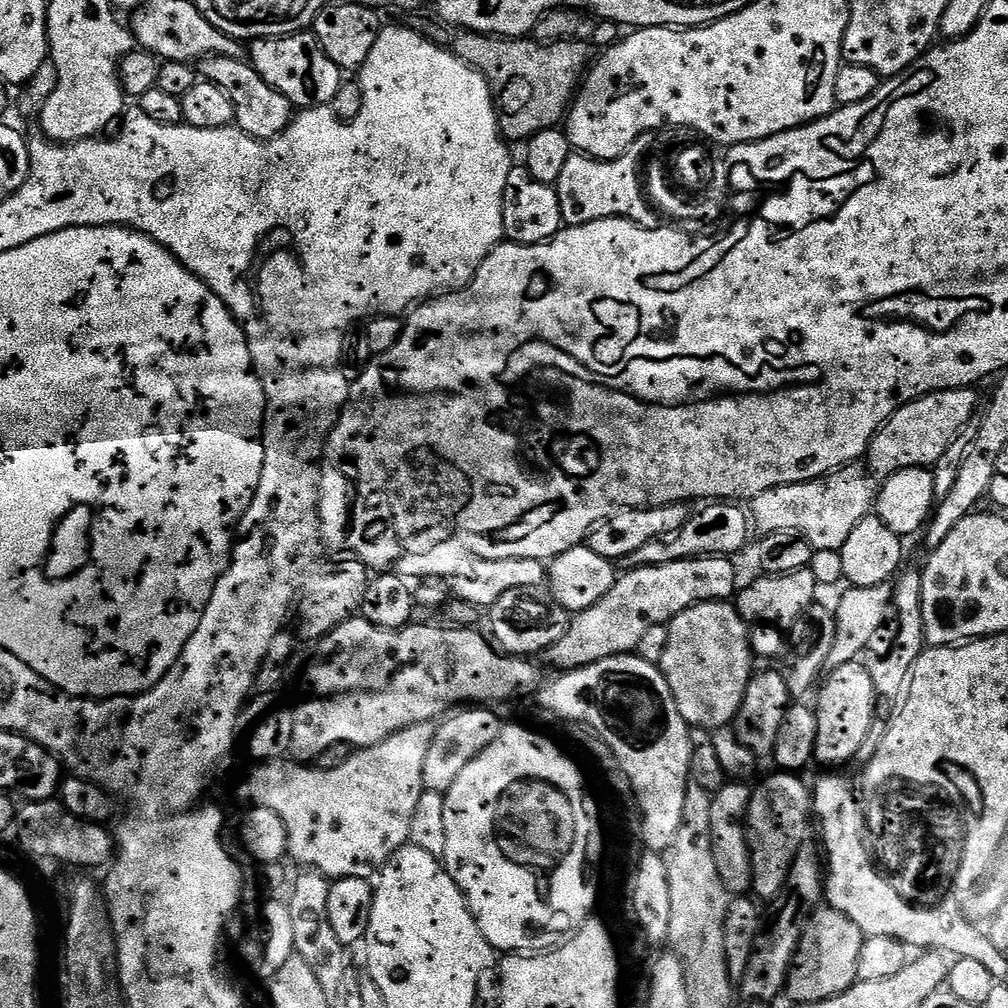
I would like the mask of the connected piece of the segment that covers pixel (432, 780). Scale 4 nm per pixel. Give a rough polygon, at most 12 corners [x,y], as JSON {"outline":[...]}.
{"outline":[[488,706],[453,711],[422,766],[424,791],[448,792],[498,738]]}

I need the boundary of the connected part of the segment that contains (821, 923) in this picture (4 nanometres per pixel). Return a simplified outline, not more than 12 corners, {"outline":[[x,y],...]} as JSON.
{"outline":[[821,906],[804,927],[786,996],[800,1006],[850,990],[864,931]]}

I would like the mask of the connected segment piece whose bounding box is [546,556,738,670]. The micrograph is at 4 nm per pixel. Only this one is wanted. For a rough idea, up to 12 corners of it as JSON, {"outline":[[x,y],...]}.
{"outline":[[727,556],[617,575],[559,633],[556,670],[637,649],[652,628],[738,591]]}

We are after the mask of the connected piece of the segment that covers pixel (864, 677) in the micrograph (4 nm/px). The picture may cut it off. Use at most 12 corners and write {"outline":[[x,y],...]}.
{"outline":[[867,663],[819,685],[815,763],[850,763],[878,720]]}

